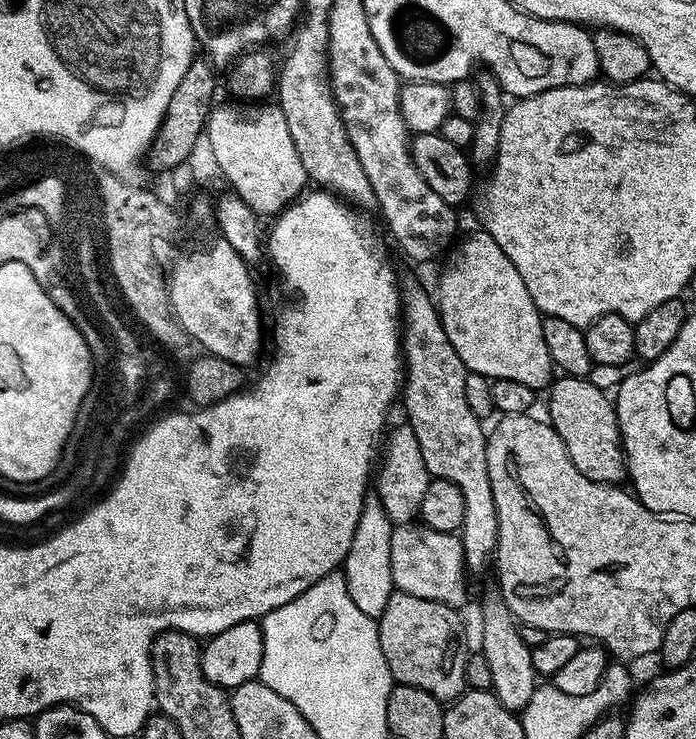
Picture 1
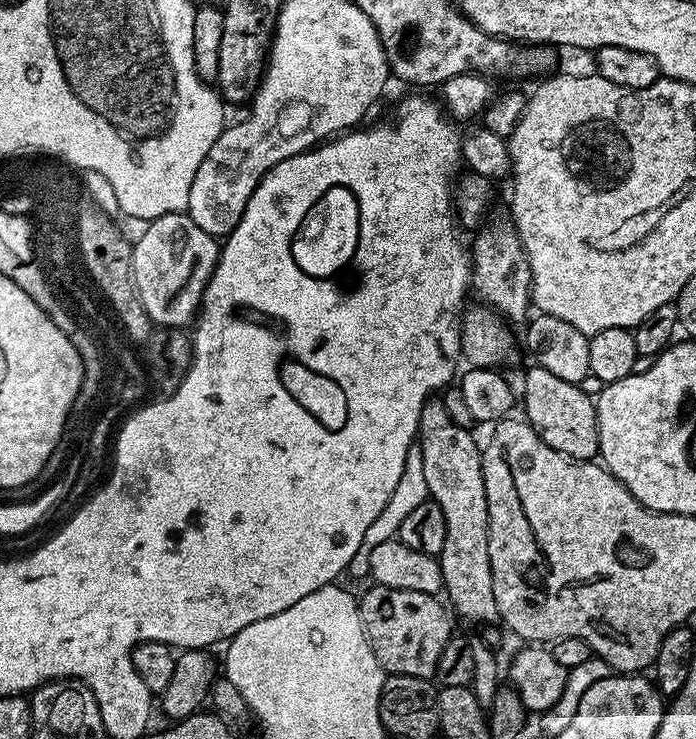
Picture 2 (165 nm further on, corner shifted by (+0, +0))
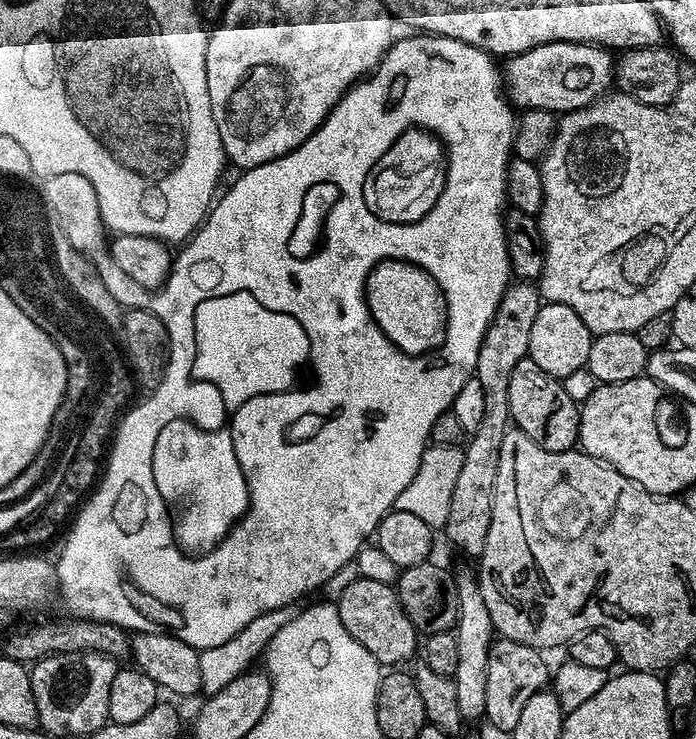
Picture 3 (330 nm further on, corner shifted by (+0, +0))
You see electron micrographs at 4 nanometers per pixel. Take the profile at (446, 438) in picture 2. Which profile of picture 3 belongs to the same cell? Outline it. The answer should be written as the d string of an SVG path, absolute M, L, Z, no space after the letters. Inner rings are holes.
M464 572L455 577L456 588L459 592L459 614L455 627L458 644L458 667L453 676L457 690L458 708L465 721L471 722L474 718L481 719L485 712L486 700L486 667L489 662L489 650L494 642L496 631L486 602L480 593L477 577Z

